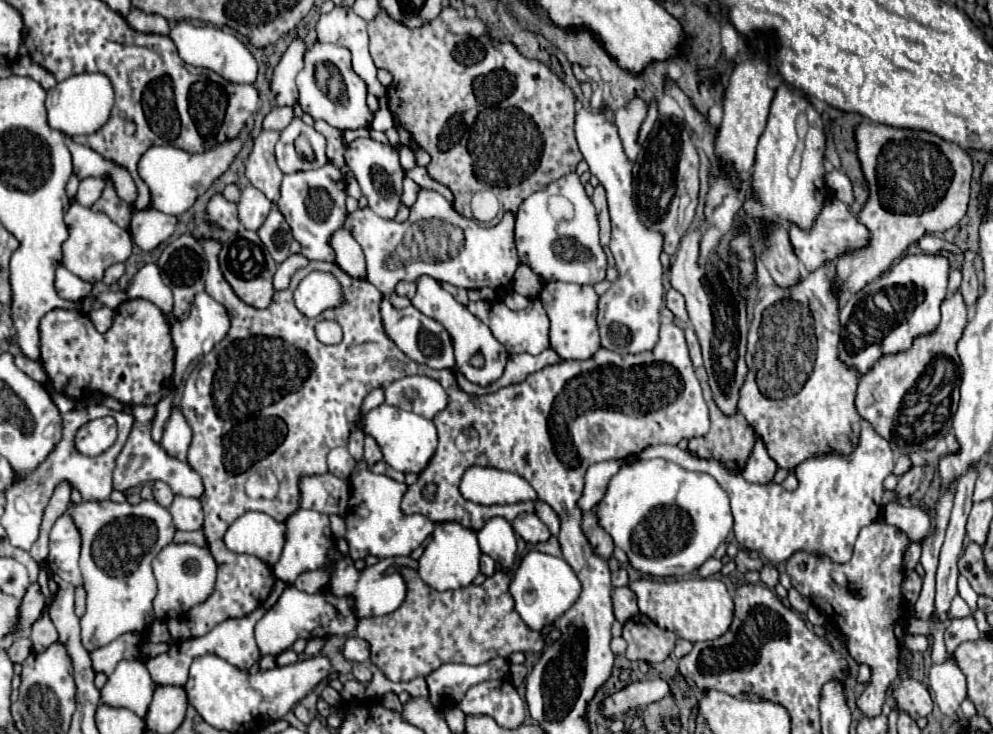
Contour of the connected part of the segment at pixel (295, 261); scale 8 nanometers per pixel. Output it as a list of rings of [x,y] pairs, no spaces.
[[[291,254],[285,262],[281,262],[279,268],[277,268],[277,272],[275,272],[275,290],[287,288],[291,276],[293,276],[299,268],[303,268],[307,262],[309,262],[309,260],[307,260],[305,256],[301,256],[301,254]]]

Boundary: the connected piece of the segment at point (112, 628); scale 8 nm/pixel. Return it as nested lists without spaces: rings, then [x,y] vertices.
[[[81,500],[79,504],[69,502],[65,514],[71,516],[73,524],[77,526],[81,534],[81,574],[83,574],[83,586],[87,590],[87,612],[81,618],[81,642],[87,650],[105,646],[113,642],[117,636],[125,632],[145,632],[151,622],[155,620],[153,616],[153,598],[157,592],[157,582],[151,572],[151,562],[153,558],[167,546],[171,544],[177,528],[173,526],[169,510],[159,506],[157,502],[139,502],[137,506],[133,504],[117,504],[111,500]]]

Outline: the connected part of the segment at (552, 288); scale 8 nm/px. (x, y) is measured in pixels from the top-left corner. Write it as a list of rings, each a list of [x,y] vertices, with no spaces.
[[[549,282],[539,292],[539,300],[541,300],[543,308],[547,302],[545,312],[551,320],[549,340],[551,340],[551,348],[561,358],[587,360],[601,348],[599,330],[595,324],[595,304],[597,304],[599,296],[595,294],[593,286],[579,286],[579,284],[569,284],[569,282]]]

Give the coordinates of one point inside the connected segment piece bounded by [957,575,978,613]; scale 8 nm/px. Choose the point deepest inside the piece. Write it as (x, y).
(965, 590)

